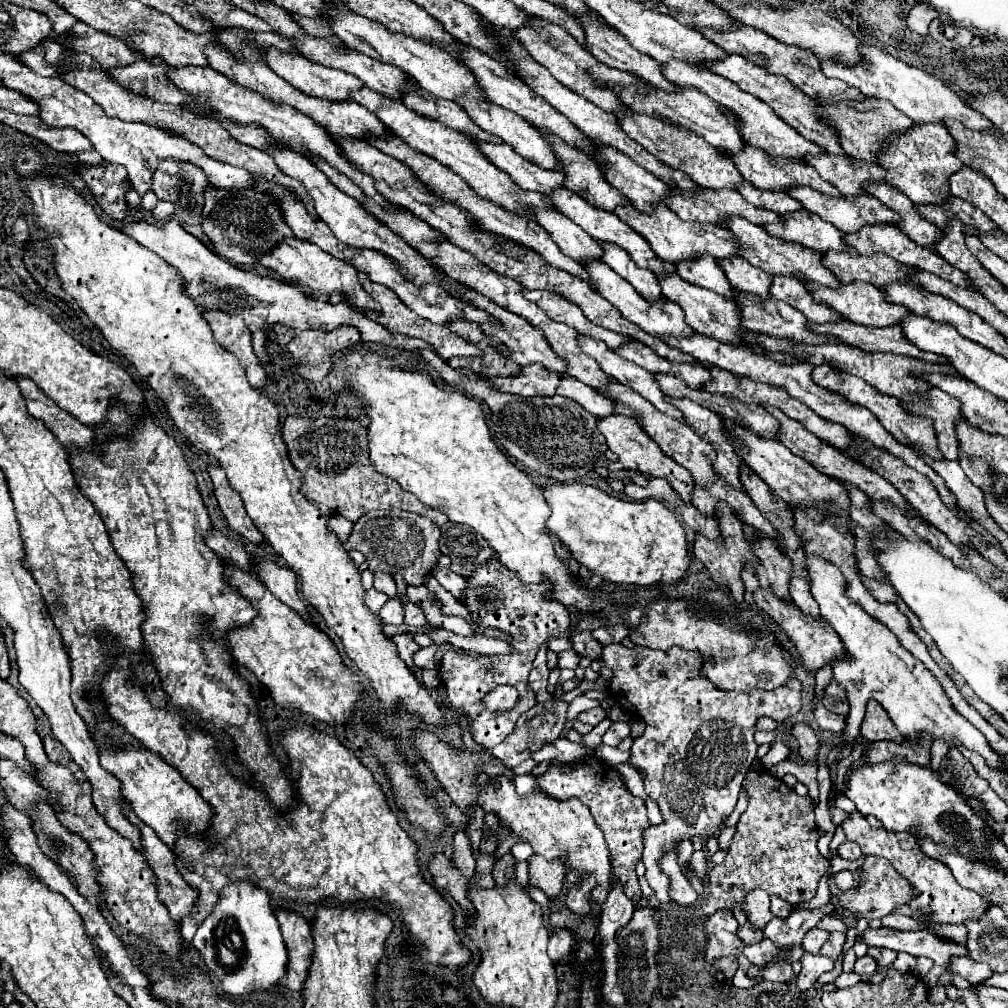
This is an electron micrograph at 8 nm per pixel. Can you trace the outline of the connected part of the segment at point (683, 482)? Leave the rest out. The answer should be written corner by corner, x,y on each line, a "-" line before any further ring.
606,416
606,418
600,418
598,420
598,428
600,432
606,436
606,442
608,442
608,448
620,458
620,466
622,468
634,468
634,470
640,470
642,474
648,474
650,478
656,478
656,476
664,476
670,486
680,494
680,498
688,504
690,502
690,494
694,490
694,480
690,476
690,472
686,468
682,468
678,462
670,460
668,456
662,456
662,450
658,448
658,444
654,444
654,440
650,440
650,436
646,436
642,432
642,428
638,426
636,420
626,420
626,416

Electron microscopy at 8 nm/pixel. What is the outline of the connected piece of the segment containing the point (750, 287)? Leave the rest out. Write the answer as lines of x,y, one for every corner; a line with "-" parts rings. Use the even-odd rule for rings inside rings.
738,256
728,262
722,260
720,266
726,268
726,276
738,294
752,294
760,300
766,300
770,296
770,280
774,278
772,274
764,272
762,268
754,268
750,262

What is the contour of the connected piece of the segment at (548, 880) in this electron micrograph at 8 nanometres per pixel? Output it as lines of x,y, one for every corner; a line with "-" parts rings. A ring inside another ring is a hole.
542,856
530,858
530,886
538,886
546,892
546,896
556,896
562,888
562,880
566,870
560,860
546,862

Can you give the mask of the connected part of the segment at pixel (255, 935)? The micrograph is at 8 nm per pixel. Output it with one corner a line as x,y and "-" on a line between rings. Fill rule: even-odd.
232,882
222,890
214,912
200,924
192,946
204,958
206,970
222,986
226,996
242,998
268,990
282,980
288,970
288,952
270,908
270,896
250,882

